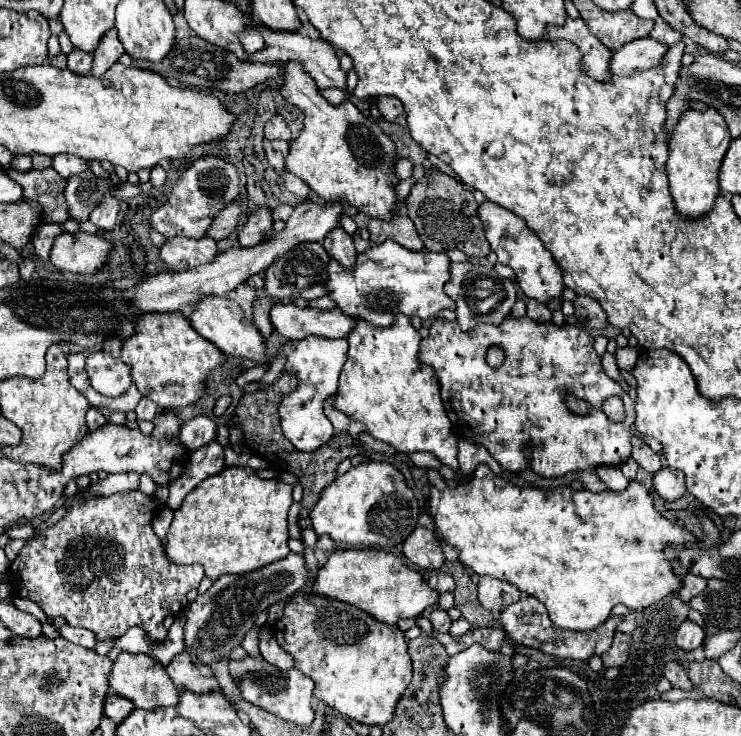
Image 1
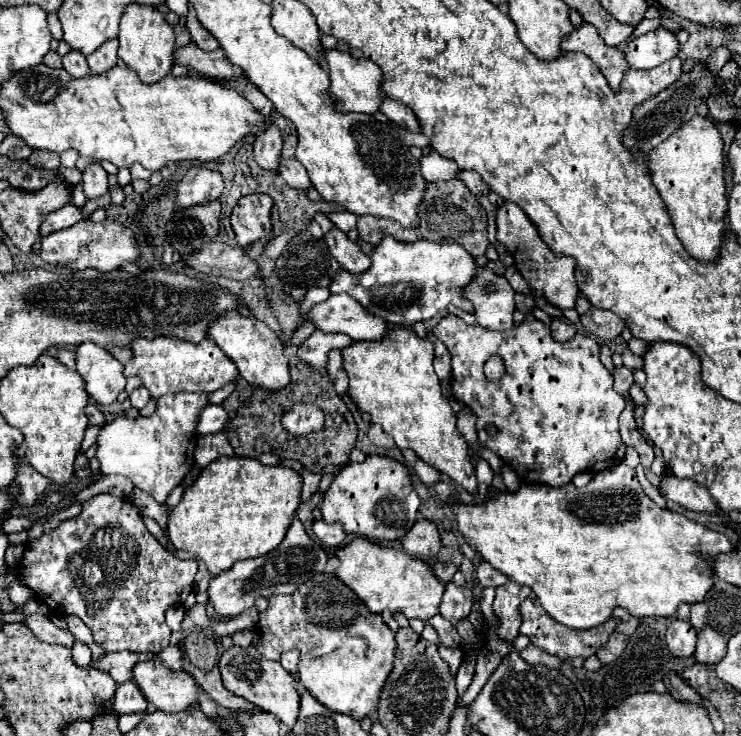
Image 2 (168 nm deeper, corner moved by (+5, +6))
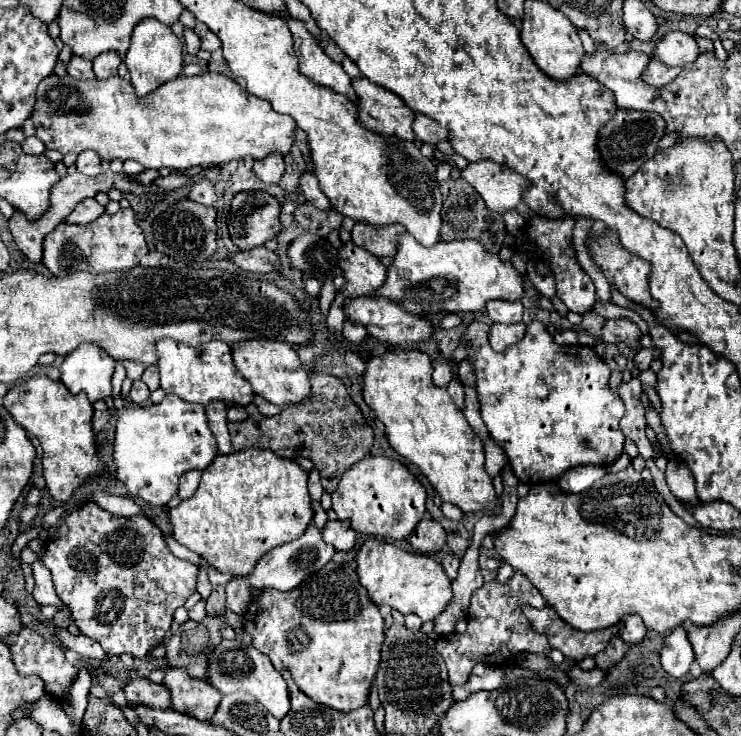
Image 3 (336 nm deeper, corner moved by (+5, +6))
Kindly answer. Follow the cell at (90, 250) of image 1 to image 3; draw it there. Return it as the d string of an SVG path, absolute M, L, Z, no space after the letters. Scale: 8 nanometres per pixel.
M132 208L120 210L116 214L102 214L92 224L68 224L62 222L44 240L42 264L54 274L62 276L66 272L86 270L90 274L102 274L112 270L130 270L140 264L142 256L148 254L148 246L140 226L134 220Z

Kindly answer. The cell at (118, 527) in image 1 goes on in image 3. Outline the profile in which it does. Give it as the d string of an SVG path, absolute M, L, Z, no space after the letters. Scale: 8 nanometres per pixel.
M94 502L70 512L60 522L58 536L50 538L46 544L44 564L50 568L56 594L70 608L74 624L84 636L98 640L112 656L148 656L150 648L162 644L166 632L170 630L174 610L184 606L186 598L196 592L198 566L176 558L170 552L162 530L150 518L144 514L130 518L116 516Z

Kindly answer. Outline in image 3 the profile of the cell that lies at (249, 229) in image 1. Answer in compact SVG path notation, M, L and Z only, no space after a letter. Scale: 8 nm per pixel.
M240 192L228 212L228 232L240 250L252 250L280 230L280 202L268 192Z

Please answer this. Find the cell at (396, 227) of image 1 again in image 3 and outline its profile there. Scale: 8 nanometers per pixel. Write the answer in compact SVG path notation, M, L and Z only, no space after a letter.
M356 222L351 230L352 241L362 248L366 248L374 256L394 256L398 248L398 236L404 234L406 228L400 224L372 228L361 222Z

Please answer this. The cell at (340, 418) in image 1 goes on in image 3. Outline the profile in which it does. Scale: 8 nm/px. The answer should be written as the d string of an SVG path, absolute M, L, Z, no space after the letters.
M348 242L340 248L340 268L344 270L346 286L336 290L336 298L328 312L328 328L342 332L344 302L356 296L368 296L386 282L386 266L368 250Z

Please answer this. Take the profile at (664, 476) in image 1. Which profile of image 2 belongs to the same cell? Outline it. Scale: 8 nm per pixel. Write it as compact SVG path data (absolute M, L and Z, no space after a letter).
M670 472L662 474L662 478L660 478L660 494L666 500L678 502L696 512L708 512L708 514L720 512L720 508L716 508L716 502L710 500L710 496L708 496L708 492L704 492L704 488L700 488L690 478L676 478Z

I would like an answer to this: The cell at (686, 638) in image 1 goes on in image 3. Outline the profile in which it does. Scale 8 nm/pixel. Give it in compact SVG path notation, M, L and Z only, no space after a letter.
M674 628L662 644L660 650L660 664L662 668L674 676L684 678L690 672L690 664L694 662L694 652L684 628Z

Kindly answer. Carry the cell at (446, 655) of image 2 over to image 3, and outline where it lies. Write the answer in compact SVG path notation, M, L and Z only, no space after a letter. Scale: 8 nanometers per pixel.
M518 570L508 582L500 584L492 580L472 594L468 606L468 630L464 634L454 632L436 640L436 648L448 666L448 682L452 686L466 684L472 668L478 663L502 665L524 652L548 656L548 652L552 650L548 636L534 632L530 620L522 614L522 604L529 604L537 609L549 605L544 596L532 586L532 582Z

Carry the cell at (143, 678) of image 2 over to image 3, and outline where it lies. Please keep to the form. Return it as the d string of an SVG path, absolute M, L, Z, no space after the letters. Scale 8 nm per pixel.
M180 668L168 670L164 686L170 688L172 708L196 720L210 720L222 700L222 694L212 684L200 678L192 678Z

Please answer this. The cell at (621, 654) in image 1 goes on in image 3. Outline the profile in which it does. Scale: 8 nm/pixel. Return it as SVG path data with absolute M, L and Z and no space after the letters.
M614 636L608 644L608 648L604 652L600 652L594 660L596 660L596 668L600 670L610 670L612 666L616 666L624 654L630 650L630 646L620 638L620 636Z

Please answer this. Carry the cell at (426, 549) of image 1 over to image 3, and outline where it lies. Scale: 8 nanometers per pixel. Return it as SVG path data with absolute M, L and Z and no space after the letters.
M424 518L410 536L410 546L416 552L424 552L424 554L438 552L444 544L446 544L446 532L442 524L430 518Z

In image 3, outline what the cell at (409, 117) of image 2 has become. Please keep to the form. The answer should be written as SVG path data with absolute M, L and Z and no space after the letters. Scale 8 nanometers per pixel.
M416 116L414 120L414 132L416 132L416 138L422 140L422 142L442 142L442 140L448 140L448 130L444 130L440 124L436 124L432 118L426 118L426 116Z

